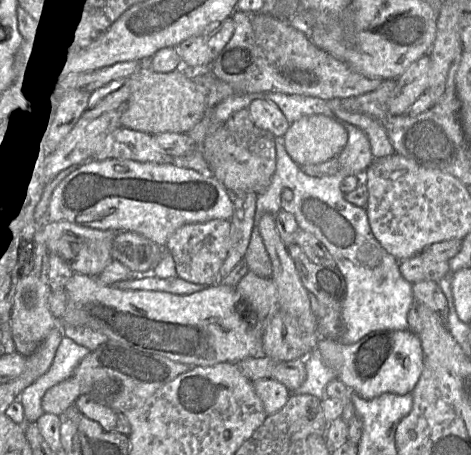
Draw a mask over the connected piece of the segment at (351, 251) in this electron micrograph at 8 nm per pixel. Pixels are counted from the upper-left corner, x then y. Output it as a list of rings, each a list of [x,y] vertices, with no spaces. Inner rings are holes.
[[[284,136],[275,137],[275,148],[275,173],[267,190],[262,195],[258,195],[254,226],[245,254],[244,260],[250,272],[263,278],[272,276],[272,265],[259,232],[259,222],[261,217],[266,213],[276,216],[281,209],[285,210],[295,216],[300,229],[312,234],[317,240],[323,243],[336,262],[336,268],[344,276],[347,293],[342,306],[344,332],[338,339],[339,342],[345,345],[351,345],[375,331],[409,330],[408,313],[415,302],[412,292],[413,284],[405,280],[401,275],[399,269],[400,261],[389,254],[373,235],[366,208],[355,206],[345,200],[345,194],[341,191],[340,186],[345,178],[351,176],[350,168],[340,168],[339,162],[339,170],[334,175],[323,177],[309,176],[301,170],[286,152]],[[284,188],[289,188],[293,192],[293,199],[290,202],[282,200],[282,191]]]

